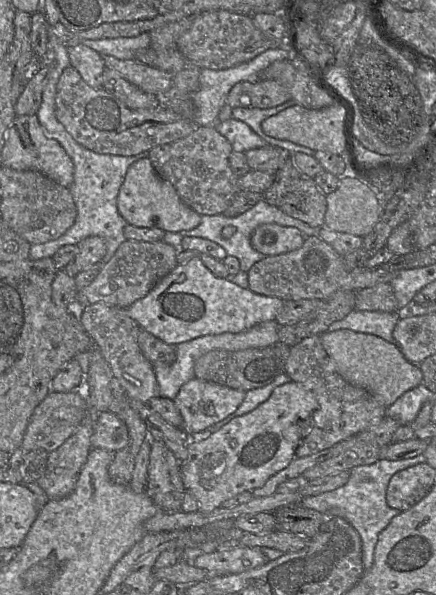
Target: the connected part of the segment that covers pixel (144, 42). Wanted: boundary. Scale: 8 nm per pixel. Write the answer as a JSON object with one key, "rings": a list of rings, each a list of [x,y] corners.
{"rings":[[[143,33],[135,37],[119,37],[115,39],[83,40],[84,44],[100,55],[114,56],[118,59],[135,60],[136,55],[149,48],[150,34]]]}

